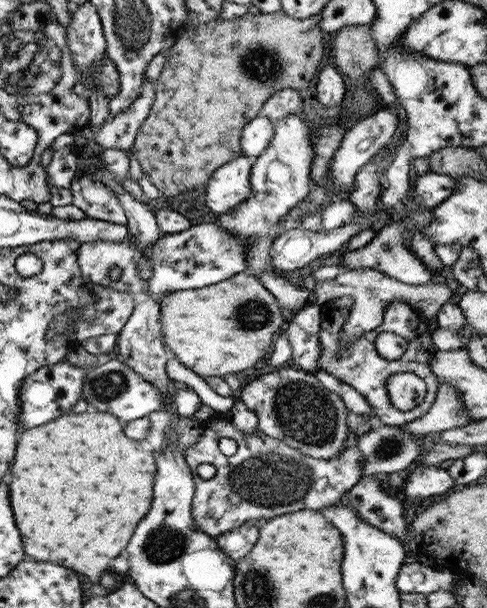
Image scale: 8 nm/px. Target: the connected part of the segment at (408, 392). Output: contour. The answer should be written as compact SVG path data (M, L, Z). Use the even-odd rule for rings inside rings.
M402 373L390 376L386 382L386 391L394 407L400 411L414 409L426 397L426 384L420 376Z

